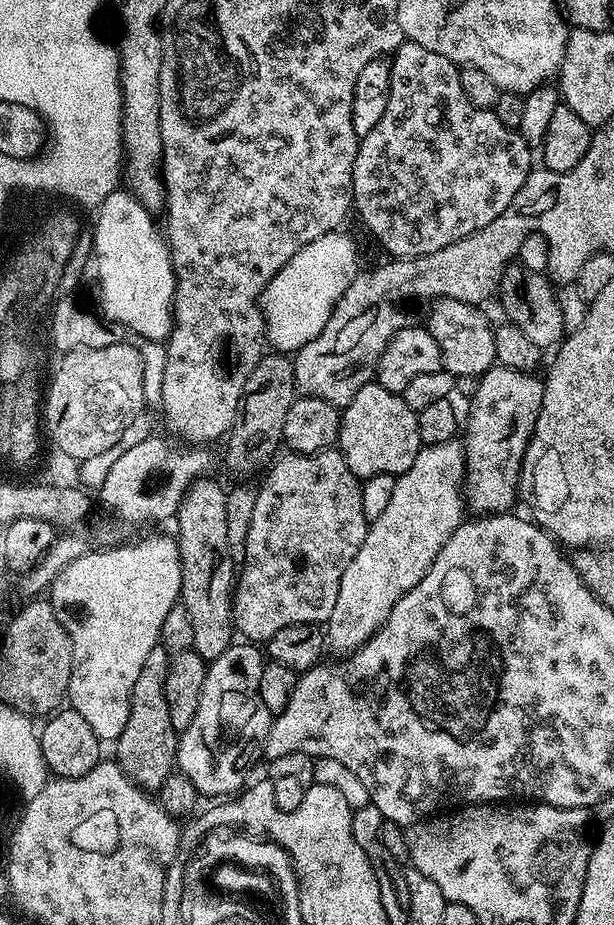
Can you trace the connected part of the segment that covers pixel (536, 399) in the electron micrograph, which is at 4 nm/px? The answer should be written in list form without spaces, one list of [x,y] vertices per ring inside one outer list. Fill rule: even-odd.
[[[493,366],[488,372],[485,372],[483,376],[479,377],[475,381],[476,393],[472,396],[472,405],[468,408],[468,420],[466,416],[466,423],[462,428],[462,443],[464,446],[464,482],[462,485],[462,491],[466,497],[466,504],[469,509],[472,508],[473,513],[476,514],[504,514],[509,511],[508,508],[512,503],[517,503],[518,489],[520,486],[520,467],[524,461],[524,455],[526,454],[526,446],[530,442],[532,437],[532,431],[536,425],[536,419],[538,414],[542,410],[542,398],[544,397],[544,381],[538,375],[532,372],[523,372],[522,370],[514,370],[513,368],[501,368],[499,366]]]

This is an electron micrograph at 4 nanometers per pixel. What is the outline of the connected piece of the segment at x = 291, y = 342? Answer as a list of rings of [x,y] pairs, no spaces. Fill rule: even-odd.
[[[344,230],[327,232],[322,234],[322,238],[314,238],[310,246],[302,246],[302,250],[298,250],[298,254],[294,254],[294,258],[290,258],[290,262],[286,262],[286,266],[282,266],[282,270],[278,270],[278,274],[274,274],[272,281],[264,288],[262,311],[267,343],[277,352],[295,354],[302,346],[306,346],[306,342],[318,338],[326,322],[330,322],[334,306],[357,275],[356,244]]]

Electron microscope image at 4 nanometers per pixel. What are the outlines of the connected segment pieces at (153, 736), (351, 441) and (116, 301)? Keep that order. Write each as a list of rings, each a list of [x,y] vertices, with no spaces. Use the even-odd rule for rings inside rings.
[[[157,646],[146,654],[146,662],[142,662],[142,670],[134,681],[134,690],[130,694],[130,718],[126,718],[126,730],[122,730],[120,736],[115,737],[116,756],[120,769],[136,783],[139,788],[145,790],[158,790],[162,782],[176,768],[176,745],[178,733],[170,722],[170,706],[166,702],[166,678],[168,677],[168,661],[170,653],[167,648]]]
[[[379,382],[362,386],[340,414],[338,450],[344,455],[346,466],[357,478],[378,474],[397,477],[410,470],[421,450],[418,434],[418,412],[411,409],[403,395],[383,388]]]
[[[119,188],[111,192],[97,207],[96,224],[92,226],[93,257],[98,278],[101,313],[117,324],[152,342],[165,341],[172,332],[174,319],[176,276],[173,273],[171,249],[163,231],[158,230],[153,213],[142,206],[131,192]]]

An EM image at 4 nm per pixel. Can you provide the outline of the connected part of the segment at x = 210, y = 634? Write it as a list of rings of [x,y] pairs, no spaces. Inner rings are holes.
[[[201,478],[190,485],[174,517],[174,524],[177,524],[174,536],[180,546],[182,570],[179,603],[186,614],[190,614],[190,626],[194,626],[194,651],[205,662],[217,660],[234,643],[232,598],[238,575],[237,565],[230,560],[226,538],[228,493],[218,481],[208,479]]]

